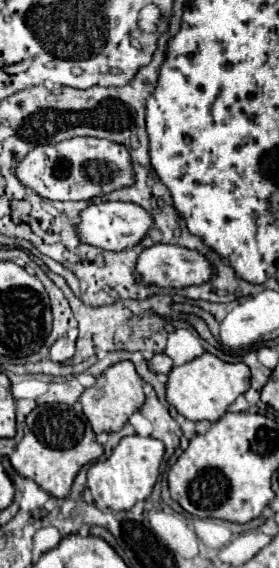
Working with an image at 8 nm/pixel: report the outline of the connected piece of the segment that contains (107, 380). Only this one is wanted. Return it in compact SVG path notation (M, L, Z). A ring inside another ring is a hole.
M120 362L114 364L110 368L106 368L98 378L96 384L92 388L88 388L82 396L80 396L80 404L82 410L92 426L92 430L96 434L102 432L118 432L122 430L122 426L128 422L128 418L142 408L144 404L144 392L142 392L144 382L140 380L140 376L134 370L132 362Z

